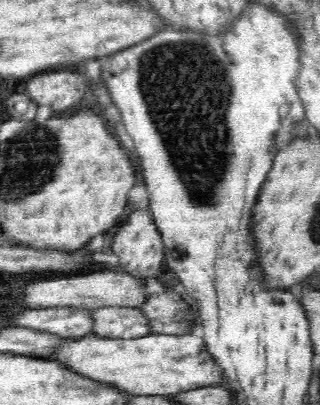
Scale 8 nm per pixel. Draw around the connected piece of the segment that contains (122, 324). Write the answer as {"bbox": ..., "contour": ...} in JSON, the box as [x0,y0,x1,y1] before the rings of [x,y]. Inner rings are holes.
{"bbox":[89,308,149,339],"contour":[[[138,308],[95,309],[89,316],[92,333],[101,338],[132,339],[149,334],[147,321]]]}

